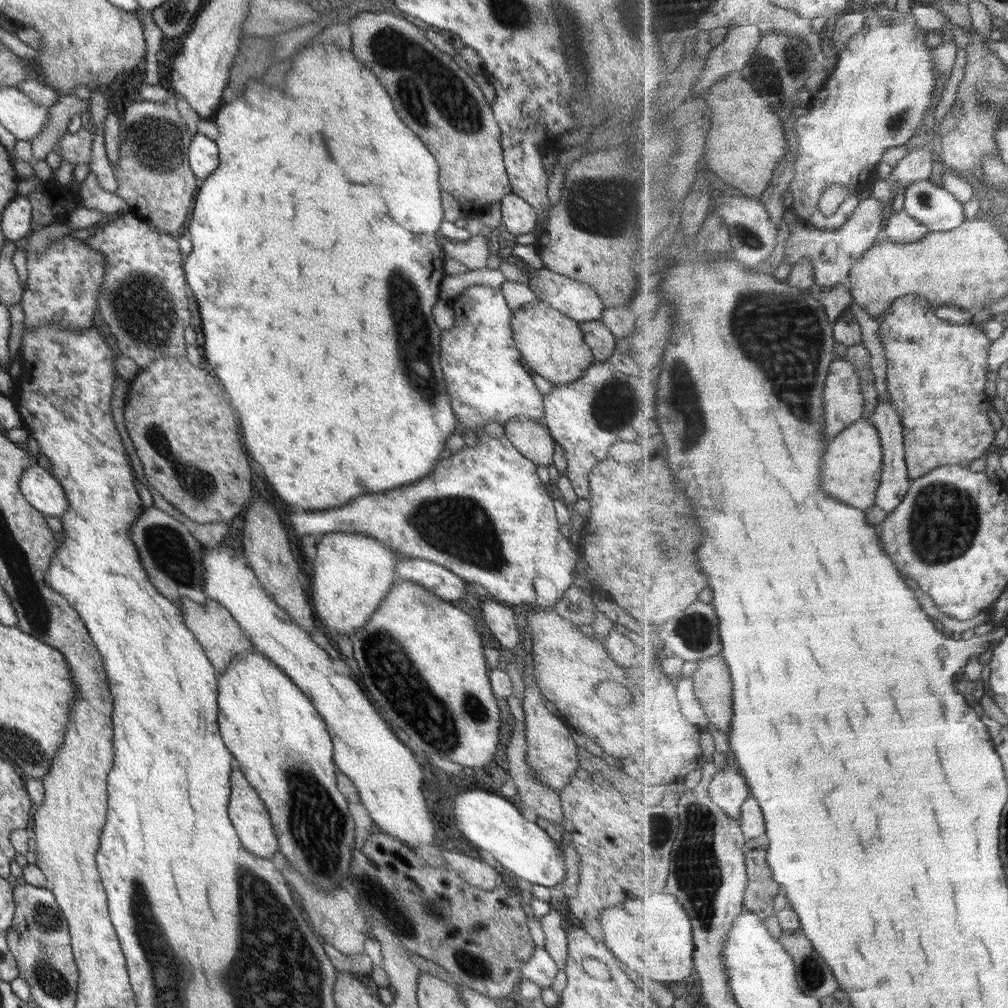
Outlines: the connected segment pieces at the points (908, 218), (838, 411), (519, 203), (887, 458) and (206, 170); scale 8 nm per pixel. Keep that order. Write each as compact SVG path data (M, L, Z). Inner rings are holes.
M907 211L892 212L888 215L883 237L896 243L916 243L927 236L930 228L921 224Z
M836 358L829 369L830 374L828 374L825 391L823 391L824 441L827 443L839 436L856 420L862 419L866 410L866 398L862 394L862 379L854 366L845 358Z
M509 193L499 200L501 221L503 228L513 236L532 232L536 225L538 215L523 199L516 194Z
M888 395L883 396L883 400L878 402L871 421L875 428L878 428L884 452L882 483L879 485L876 495L876 505L889 514L903 502L913 483L906 464L906 444L904 443L904 430L906 428L902 423L902 416L898 413L896 407L891 404Z
M201 134L192 136L187 147L187 160L190 171L198 183L209 176L218 165L218 148L214 141Z

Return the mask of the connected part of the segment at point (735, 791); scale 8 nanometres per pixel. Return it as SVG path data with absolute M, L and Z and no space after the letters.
M725 767L717 771L708 788L715 804L735 819L741 818L741 806L751 795L746 779L740 769Z

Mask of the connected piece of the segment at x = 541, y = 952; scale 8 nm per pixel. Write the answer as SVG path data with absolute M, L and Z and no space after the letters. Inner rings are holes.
M534 945L534 952L529 957L529 960L521 967L521 980L530 980L541 989L551 986L555 973L558 968L553 962L553 959L545 951L545 947Z

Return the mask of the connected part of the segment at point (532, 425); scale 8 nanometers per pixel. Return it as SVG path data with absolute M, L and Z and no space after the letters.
M516 416L503 424L503 428L513 448L533 465L548 467L552 464L554 440L540 421Z

